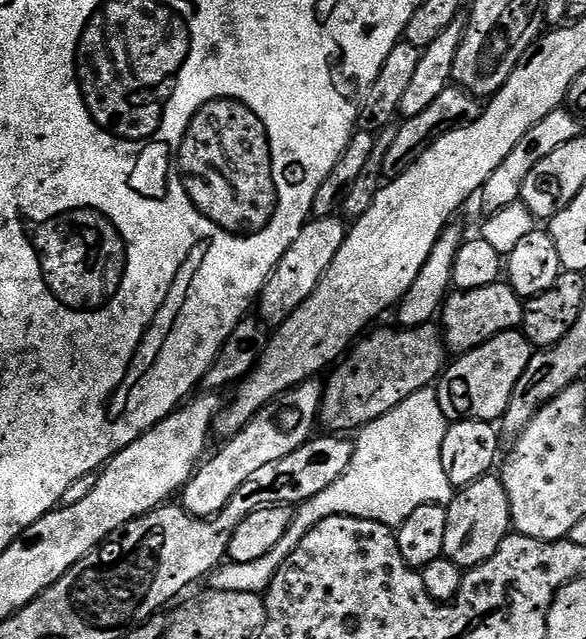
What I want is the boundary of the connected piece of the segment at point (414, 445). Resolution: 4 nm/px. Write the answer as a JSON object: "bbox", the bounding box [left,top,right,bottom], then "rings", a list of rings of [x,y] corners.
{"bbox":[207,389,454,595],"rings":[[[425,389],[402,401],[402,405],[390,413],[359,428],[354,439],[350,469],[346,469],[346,473],[338,477],[330,489],[322,489],[322,493],[310,497],[295,508],[290,529],[286,529],[278,545],[274,545],[266,557],[258,557],[258,561],[221,563],[207,576],[207,586],[213,591],[226,593],[260,595],[267,591],[278,569],[282,569],[282,561],[286,561],[286,557],[298,549],[298,541],[302,541],[302,537],[306,537],[306,533],[310,533],[318,521],[326,521],[326,517],[349,515],[373,519],[396,529],[406,521],[406,517],[410,517],[410,513],[414,513],[414,509],[422,505],[451,503],[454,488],[450,477],[446,477],[446,469],[442,469],[442,441],[449,426],[436,391]]]}

